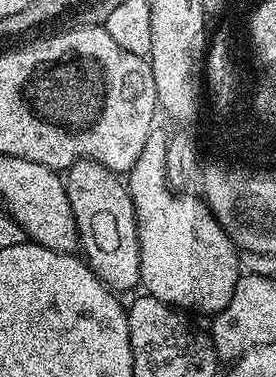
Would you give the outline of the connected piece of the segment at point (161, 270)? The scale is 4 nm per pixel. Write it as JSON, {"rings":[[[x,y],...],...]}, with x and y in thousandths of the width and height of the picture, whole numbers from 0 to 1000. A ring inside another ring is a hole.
{"rings":[[[620,324],[569,329],[533,363],[486,443],[457,464],[464,512],[489,544],[493,607],[504,623],[507,748],[540,785],[572,790],[612,812],[779,836],[833,798],[873,711],[866,714],[855,660],[822,623],[826,613],[772,573],[750,536],[696,517],[638,517],[641,509],[609,488],[601,401],[627,350]]]}

